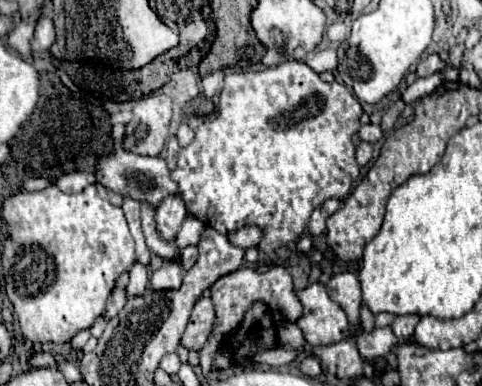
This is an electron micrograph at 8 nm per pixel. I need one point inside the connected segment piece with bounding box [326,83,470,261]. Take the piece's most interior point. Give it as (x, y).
(415, 148)

